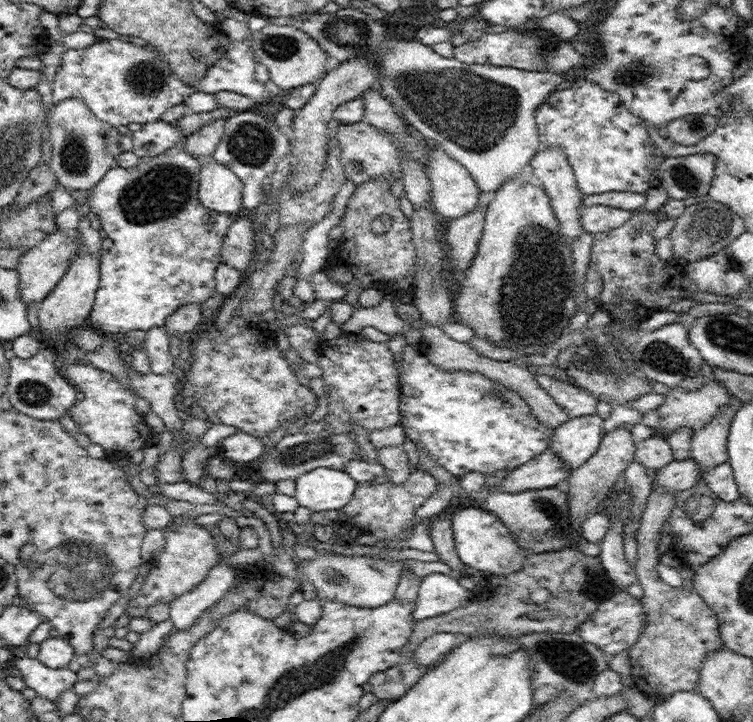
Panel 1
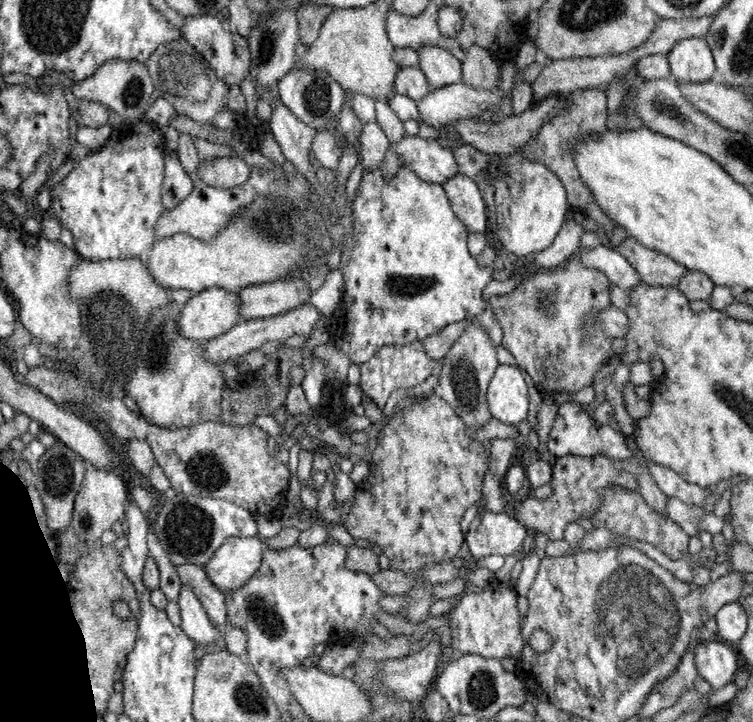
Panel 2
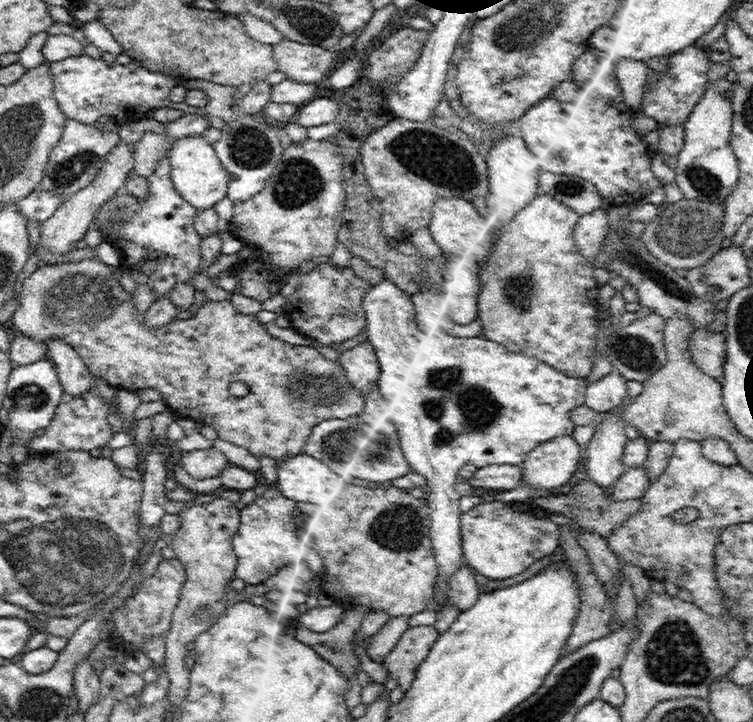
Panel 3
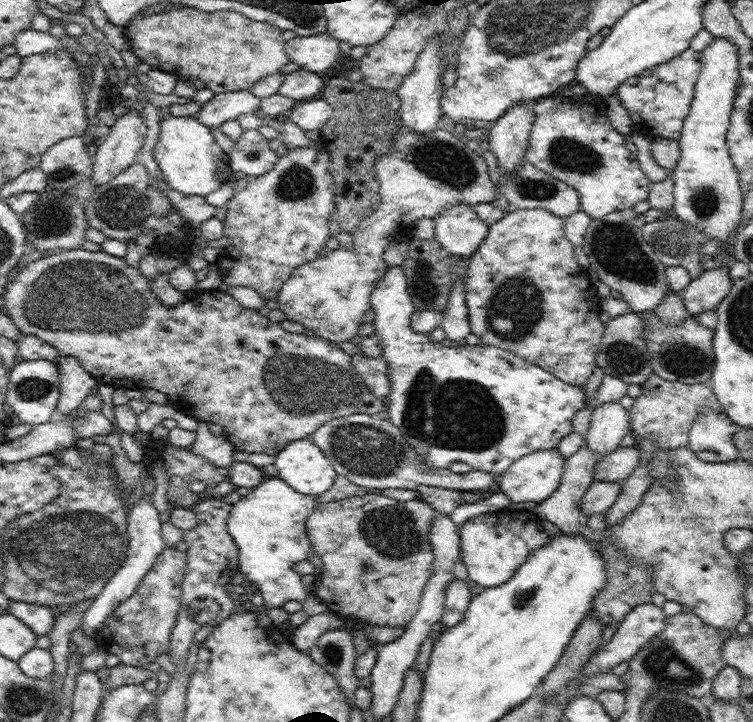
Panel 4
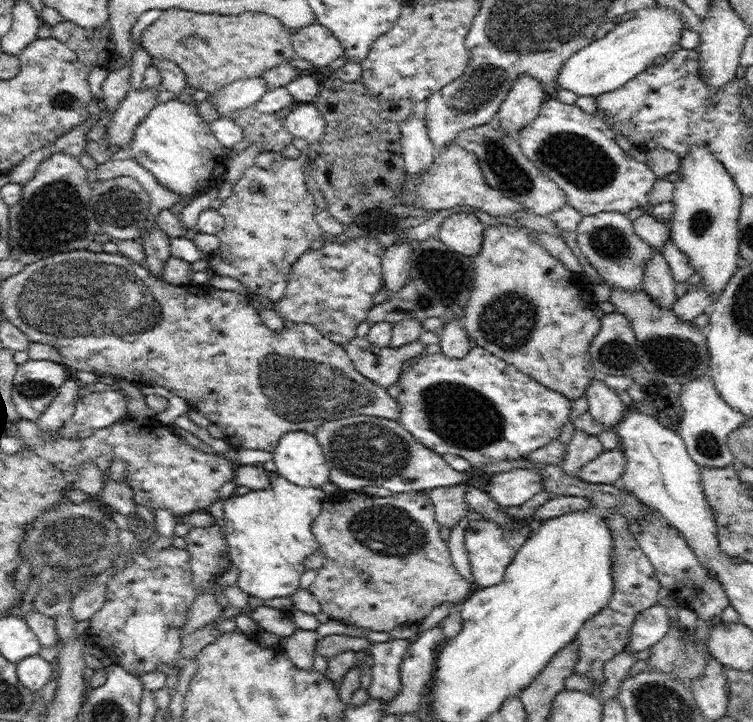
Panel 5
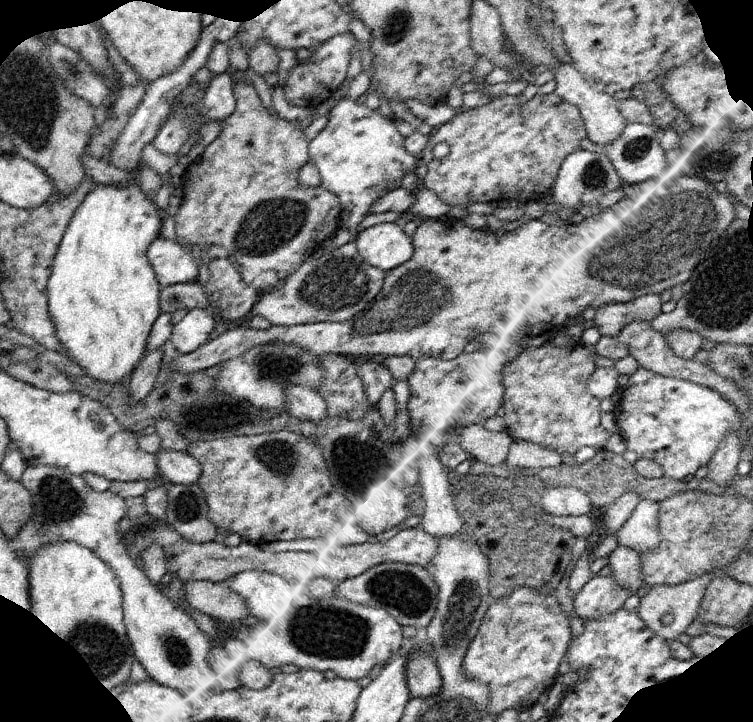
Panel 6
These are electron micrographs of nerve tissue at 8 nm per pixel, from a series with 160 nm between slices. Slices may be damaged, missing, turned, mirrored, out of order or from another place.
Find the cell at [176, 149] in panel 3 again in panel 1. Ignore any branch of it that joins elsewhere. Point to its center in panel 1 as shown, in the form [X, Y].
[220, 189]

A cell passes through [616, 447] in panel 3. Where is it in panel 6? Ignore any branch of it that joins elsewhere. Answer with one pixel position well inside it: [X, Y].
[178, 468]

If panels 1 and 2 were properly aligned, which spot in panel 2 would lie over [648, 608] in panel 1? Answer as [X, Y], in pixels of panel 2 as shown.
[561, 44]

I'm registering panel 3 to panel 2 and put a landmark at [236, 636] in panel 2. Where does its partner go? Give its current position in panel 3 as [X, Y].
[135, 170]

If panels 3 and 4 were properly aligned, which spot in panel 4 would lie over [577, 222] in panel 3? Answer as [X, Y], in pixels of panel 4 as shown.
[575, 226]

